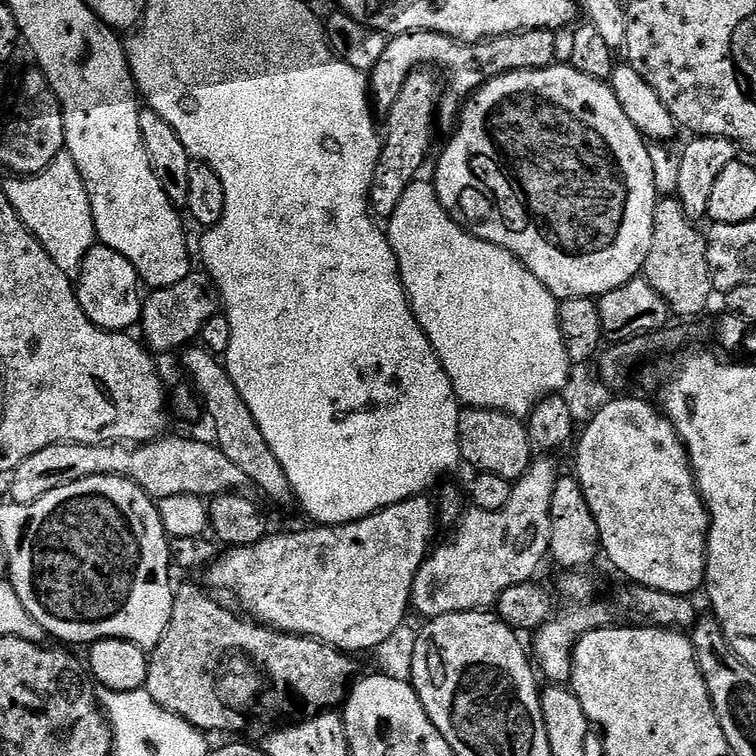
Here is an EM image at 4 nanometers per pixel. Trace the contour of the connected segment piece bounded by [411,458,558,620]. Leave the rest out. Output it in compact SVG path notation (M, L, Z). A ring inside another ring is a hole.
M536 458L533 459L532 464L528 467L528 472L512 485L512 494L510 500L503 507L502 511L482 511L477 508L470 509L463 515L459 526L457 527L458 534L454 542L448 546L444 546L436 551L436 549L429 555L422 567L419 568L419 573L415 576L414 586L412 587L412 603L413 609L416 609L424 615L425 619L432 619L434 617L445 616L448 613L456 612L471 612L486 610L493 607L501 593L510 587L518 584L529 583L535 576L533 576L543 564L547 561L550 549L551 540L551 506L556 490L556 482L558 479L558 471L556 472L556 464L552 458Z

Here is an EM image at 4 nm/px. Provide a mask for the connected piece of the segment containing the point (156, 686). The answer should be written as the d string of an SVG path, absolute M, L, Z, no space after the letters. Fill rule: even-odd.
M184 584L175 589L168 629L156 647L151 649L146 691L150 698L154 698L154 702L158 702L158 706L178 714L201 732L211 734L246 731L248 715L255 708L268 708L275 700L284 704L288 695L297 696L312 714L336 710L345 703L350 692L349 657L339 648L323 644L321 640L314 640L310 636L291 636L288 632L278 632L243 615L235 616L230 609L223 608L215 600L215 595L201 588L196 584ZM264 679L276 687L276 696L270 689L264 688Z

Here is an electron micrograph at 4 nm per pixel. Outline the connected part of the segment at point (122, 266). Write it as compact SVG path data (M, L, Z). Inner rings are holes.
M101 244L93 245L84 256L75 287L83 313L96 326L104 331L123 332L141 321L143 299L140 288L140 279L133 264L124 255Z

